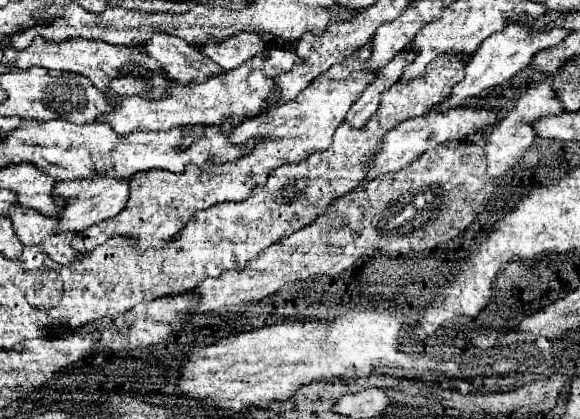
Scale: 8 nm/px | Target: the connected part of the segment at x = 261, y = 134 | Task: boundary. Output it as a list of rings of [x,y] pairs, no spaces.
[[[371,42],[359,48],[351,58],[331,66],[331,70],[313,78],[313,82],[291,102],[277,106],[275,114],[263,112],[255,118],[247,118],[229,134],[231,144],[245,144],[249,140],[255,142],[251,154],[245,154],[233,162],[205,162],[203,170],[199,166],[187,166],[187,170],[175,174],[169,170],[151,170],[139,172],[131,178],[131,196],[127,206],[107,222],[91,226],[83,230],[75,240],[73,248],[79,252],[91,252],[99,244],[107,242],[113,236],[133,236],[139,240],[139,250],[159,248],[167,240],[175,238],[183,224],[197,212],[207,210],[221,202],[243,200],[249,196],[249,190],[255,184],[265,184],[269,172],[287,164],[299,162],[313,150],[327,150],[331,146],[331,136],[335,128],[343,122],[349,106],[359,98],[365,86],[375,78],[375,72],[363,70],[369,58]]]

